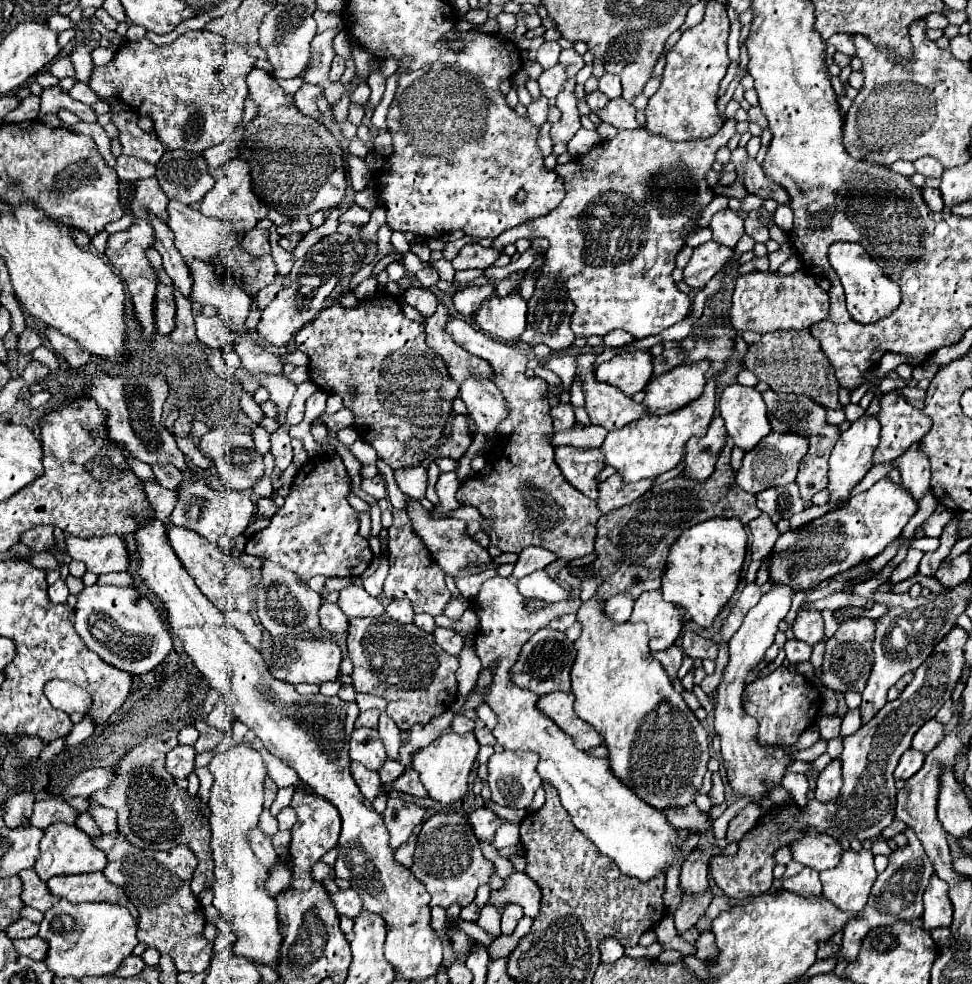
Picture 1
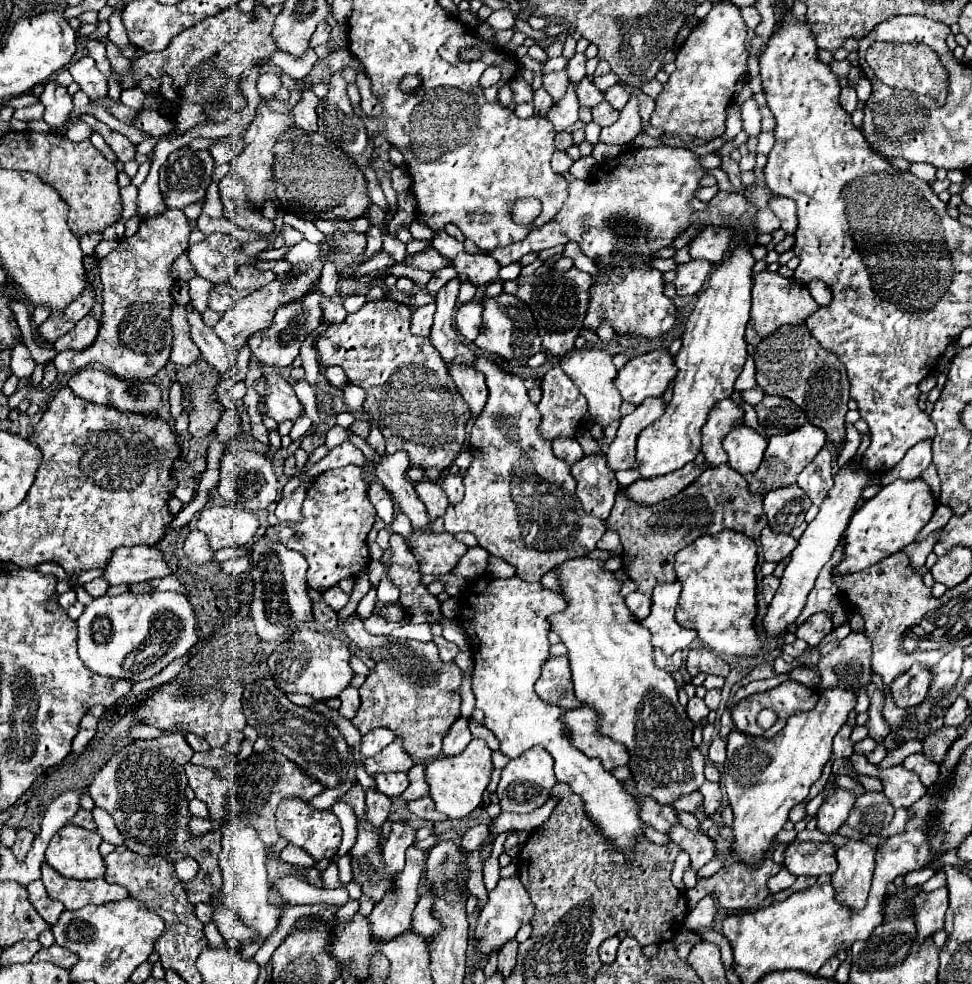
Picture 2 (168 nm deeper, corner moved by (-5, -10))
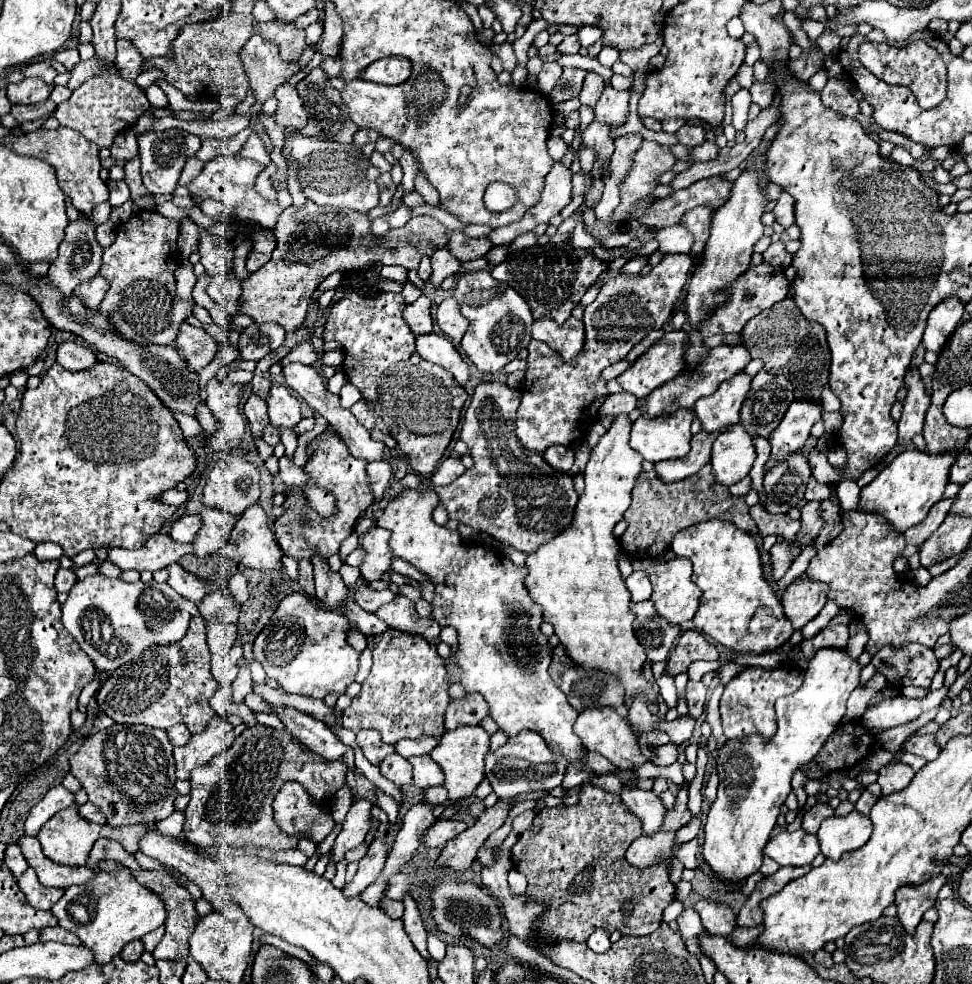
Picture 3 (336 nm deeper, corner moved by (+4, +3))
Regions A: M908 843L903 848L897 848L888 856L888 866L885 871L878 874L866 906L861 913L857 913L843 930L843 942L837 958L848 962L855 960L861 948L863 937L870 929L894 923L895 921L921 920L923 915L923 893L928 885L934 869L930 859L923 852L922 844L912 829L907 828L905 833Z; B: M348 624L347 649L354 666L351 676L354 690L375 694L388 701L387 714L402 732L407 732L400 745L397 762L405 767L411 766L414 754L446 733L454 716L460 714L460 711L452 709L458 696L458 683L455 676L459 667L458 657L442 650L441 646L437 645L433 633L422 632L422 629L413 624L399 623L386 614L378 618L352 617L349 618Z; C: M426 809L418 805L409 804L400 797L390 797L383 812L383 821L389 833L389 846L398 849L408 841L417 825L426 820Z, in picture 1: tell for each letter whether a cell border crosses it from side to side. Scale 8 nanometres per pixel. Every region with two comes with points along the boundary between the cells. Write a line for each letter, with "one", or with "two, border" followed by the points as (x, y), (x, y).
A: one
B: two, border (451, 709), (438, 714), (426, 724), (414, 724), (406, 731)
C: one

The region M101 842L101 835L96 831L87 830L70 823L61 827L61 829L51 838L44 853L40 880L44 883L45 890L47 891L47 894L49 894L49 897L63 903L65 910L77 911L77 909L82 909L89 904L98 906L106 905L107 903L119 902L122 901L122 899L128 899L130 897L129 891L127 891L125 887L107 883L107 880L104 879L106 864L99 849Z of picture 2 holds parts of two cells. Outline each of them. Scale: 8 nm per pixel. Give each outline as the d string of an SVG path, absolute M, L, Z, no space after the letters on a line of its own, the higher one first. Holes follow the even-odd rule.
M66 824L53 835L44 853L44 863L55 869L59 875L73 880L92 880L104 878L106 864L99 846L101 835L96 831L84 829L73 824Z
M47 863L41 865L40 880L51 899L63 903L65 910L77 911L89 904L106 905L128 899L129 891L122 885L107 883L104 878L73 880L59 875Z

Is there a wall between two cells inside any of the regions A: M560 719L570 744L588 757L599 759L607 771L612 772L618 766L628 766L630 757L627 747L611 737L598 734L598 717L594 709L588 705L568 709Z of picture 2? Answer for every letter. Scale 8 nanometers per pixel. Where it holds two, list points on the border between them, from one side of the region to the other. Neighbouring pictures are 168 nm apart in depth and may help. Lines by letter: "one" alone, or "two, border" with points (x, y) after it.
A: one

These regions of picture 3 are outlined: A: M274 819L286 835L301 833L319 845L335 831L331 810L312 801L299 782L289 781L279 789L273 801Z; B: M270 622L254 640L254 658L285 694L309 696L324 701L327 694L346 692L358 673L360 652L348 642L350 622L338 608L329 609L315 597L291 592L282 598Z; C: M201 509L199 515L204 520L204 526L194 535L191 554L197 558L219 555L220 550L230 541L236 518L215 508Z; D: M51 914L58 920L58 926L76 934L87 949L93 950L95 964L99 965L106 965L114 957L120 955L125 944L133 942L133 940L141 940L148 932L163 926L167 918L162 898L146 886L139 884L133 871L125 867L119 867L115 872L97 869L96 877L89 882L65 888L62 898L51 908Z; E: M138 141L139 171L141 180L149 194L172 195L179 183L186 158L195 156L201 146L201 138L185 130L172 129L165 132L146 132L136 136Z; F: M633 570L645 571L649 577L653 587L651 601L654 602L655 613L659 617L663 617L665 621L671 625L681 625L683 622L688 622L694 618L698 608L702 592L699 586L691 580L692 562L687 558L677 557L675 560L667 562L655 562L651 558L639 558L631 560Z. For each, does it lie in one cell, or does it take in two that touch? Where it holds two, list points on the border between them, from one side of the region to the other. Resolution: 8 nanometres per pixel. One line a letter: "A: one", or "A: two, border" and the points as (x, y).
A: one
B: one
C: one
D: one
E: one
F: one

